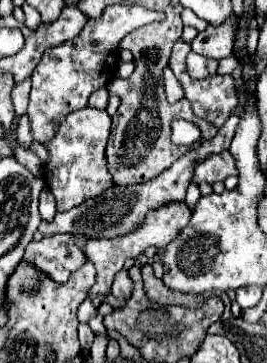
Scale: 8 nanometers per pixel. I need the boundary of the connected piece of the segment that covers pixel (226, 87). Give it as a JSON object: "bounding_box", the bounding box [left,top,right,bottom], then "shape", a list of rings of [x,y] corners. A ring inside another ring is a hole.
{"bounding_box":[169,40,239,124],"shape":[[[177,40],[171,50],[169,66],[181,82],[185,96],[189,96],[194,114],[213,124],[223,124],[239,106],[235,80],[233,76],[211,76],[207,80],[193,80],[185,70],[185,56],[189,54],[189,50],[189,44]]]}

